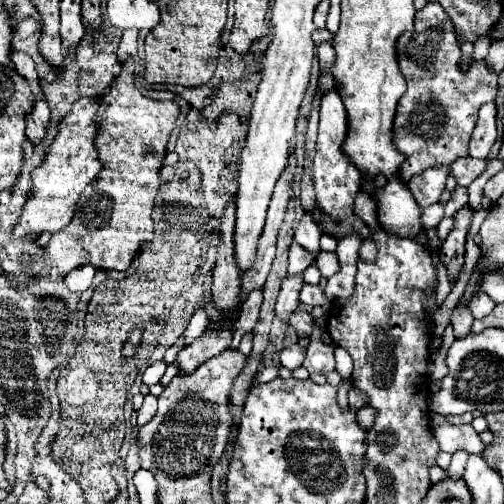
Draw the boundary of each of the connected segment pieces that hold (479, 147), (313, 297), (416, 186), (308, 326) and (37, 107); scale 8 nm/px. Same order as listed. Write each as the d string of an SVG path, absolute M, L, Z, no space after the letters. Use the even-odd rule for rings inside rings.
M484 104L480 108L480 118L470 138L468 152L472 158L486 158L496 140L496 104Z
M304 284L302 290L300 290L300 302L306 304L306 306L322 306L322 304L328 304L328 298L324 296L324 290L320 286L310 286L310 284Z
M446 166L430 168L428 172L422 172L420 176L412 178L410 184L408 184L408 188L410 188L412 196L416 198L416 202L422 208L426 208L426 206L438 202L440 194L444 192L446 178L448 178L448 168Z
M298 306L298 310L294 310L294 314L290 316L290 326L298 332L298 336L310 336L314 318L304 306Z
M38 92L38 100L34 102L34 108L30 110L30 114L26 116L26 136L38 144L38 140L44 136L44 128L50 120L50 108L48 102L44 98L44 92Z

